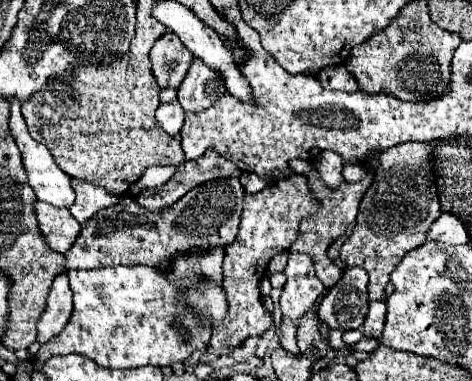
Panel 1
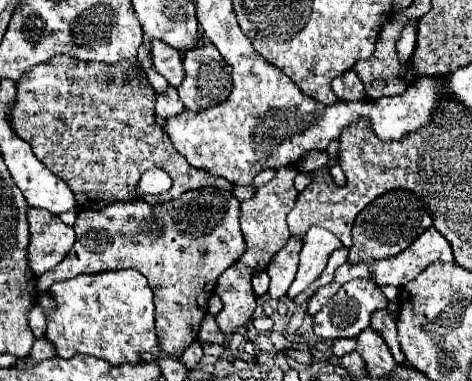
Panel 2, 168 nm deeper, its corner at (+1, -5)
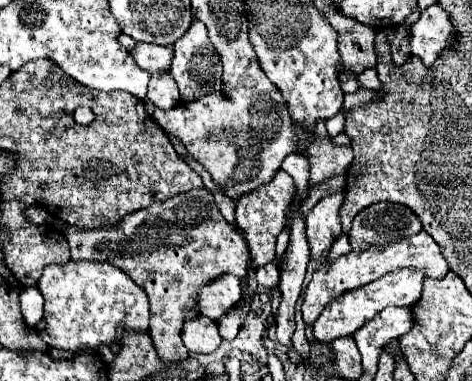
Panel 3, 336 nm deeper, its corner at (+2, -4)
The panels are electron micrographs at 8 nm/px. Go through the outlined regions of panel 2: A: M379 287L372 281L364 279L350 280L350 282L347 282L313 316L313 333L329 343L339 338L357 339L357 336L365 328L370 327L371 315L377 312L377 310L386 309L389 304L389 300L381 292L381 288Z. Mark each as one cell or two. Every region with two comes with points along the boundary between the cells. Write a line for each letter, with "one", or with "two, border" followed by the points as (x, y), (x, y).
A: one

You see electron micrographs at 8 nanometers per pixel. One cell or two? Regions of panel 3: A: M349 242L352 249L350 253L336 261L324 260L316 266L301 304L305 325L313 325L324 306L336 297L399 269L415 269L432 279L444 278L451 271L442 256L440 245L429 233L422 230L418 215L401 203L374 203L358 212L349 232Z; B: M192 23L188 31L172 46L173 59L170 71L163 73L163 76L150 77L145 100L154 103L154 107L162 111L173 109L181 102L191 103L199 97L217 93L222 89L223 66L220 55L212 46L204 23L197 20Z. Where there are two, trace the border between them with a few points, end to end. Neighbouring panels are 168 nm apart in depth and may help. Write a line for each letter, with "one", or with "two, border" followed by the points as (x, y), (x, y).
A: two, border (422, 230), (389, 244), (375, 245), (361, 251), (352, 251)
B: two, border (169, 71), (169, 75), (177, 86), (181, 101)

